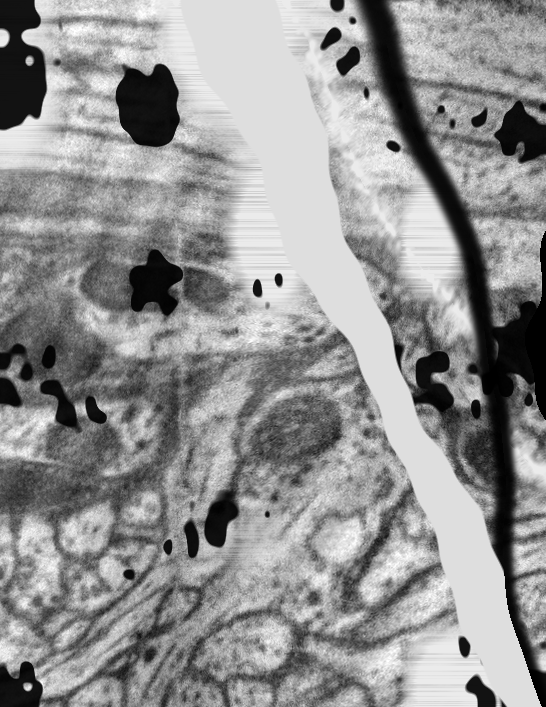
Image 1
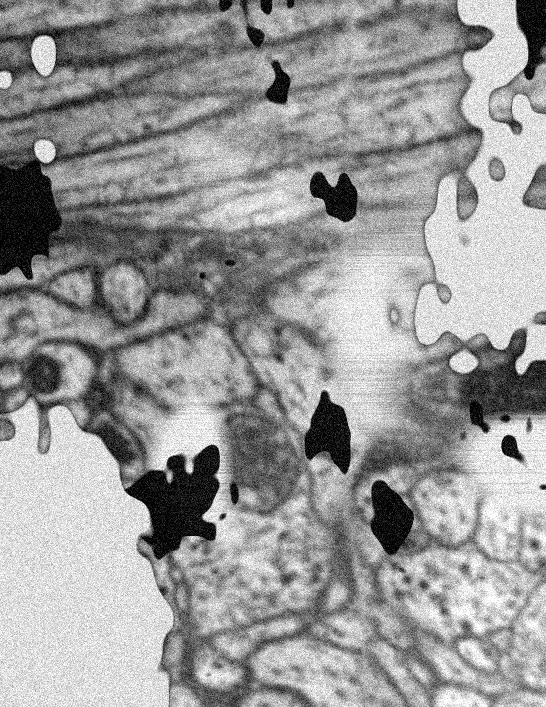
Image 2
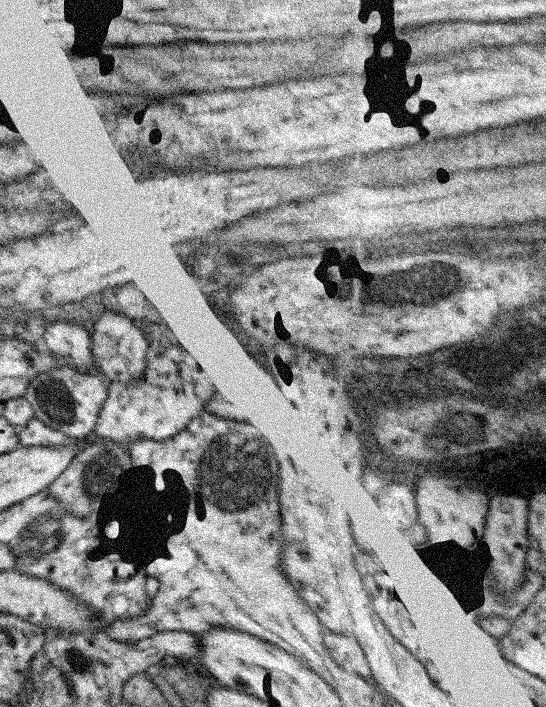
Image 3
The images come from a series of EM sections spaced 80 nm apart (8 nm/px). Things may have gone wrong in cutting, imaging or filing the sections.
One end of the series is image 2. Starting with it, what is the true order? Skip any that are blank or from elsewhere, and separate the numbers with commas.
2, 3, 1

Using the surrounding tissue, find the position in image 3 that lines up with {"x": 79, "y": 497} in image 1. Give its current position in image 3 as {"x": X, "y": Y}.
{"x": 460, "y": 489}

